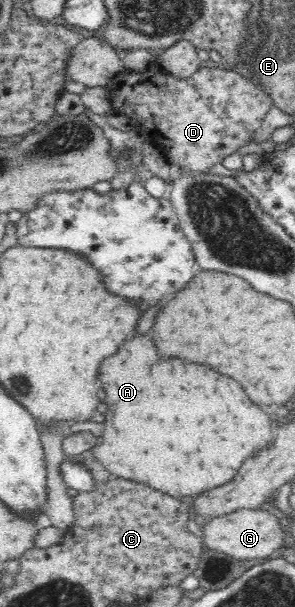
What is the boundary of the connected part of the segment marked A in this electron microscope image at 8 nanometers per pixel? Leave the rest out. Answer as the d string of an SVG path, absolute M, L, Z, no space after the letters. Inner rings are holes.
M137 335L123 341L115 355L99 365L99 381L107 395L105 429L100 446L90 451L103 465L107 476L143 482L171 497L189 501L228 482L240 468L243 458L270 442L274 417L259 409L239 381L217 373L209 365L191 363L183 357L161 355L153 337Z

